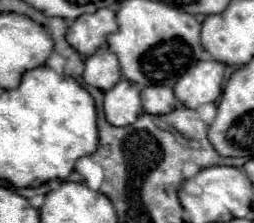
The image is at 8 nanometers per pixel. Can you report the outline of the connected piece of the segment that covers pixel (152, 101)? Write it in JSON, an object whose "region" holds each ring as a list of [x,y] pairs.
{"region":[[[165,85],[145,87],[141,91],[141,99],[143,99],[145,113],[151,113],[151,115],[165,115],[177,107],[177,99],[173,95],[173,89],[165,87]]]}

